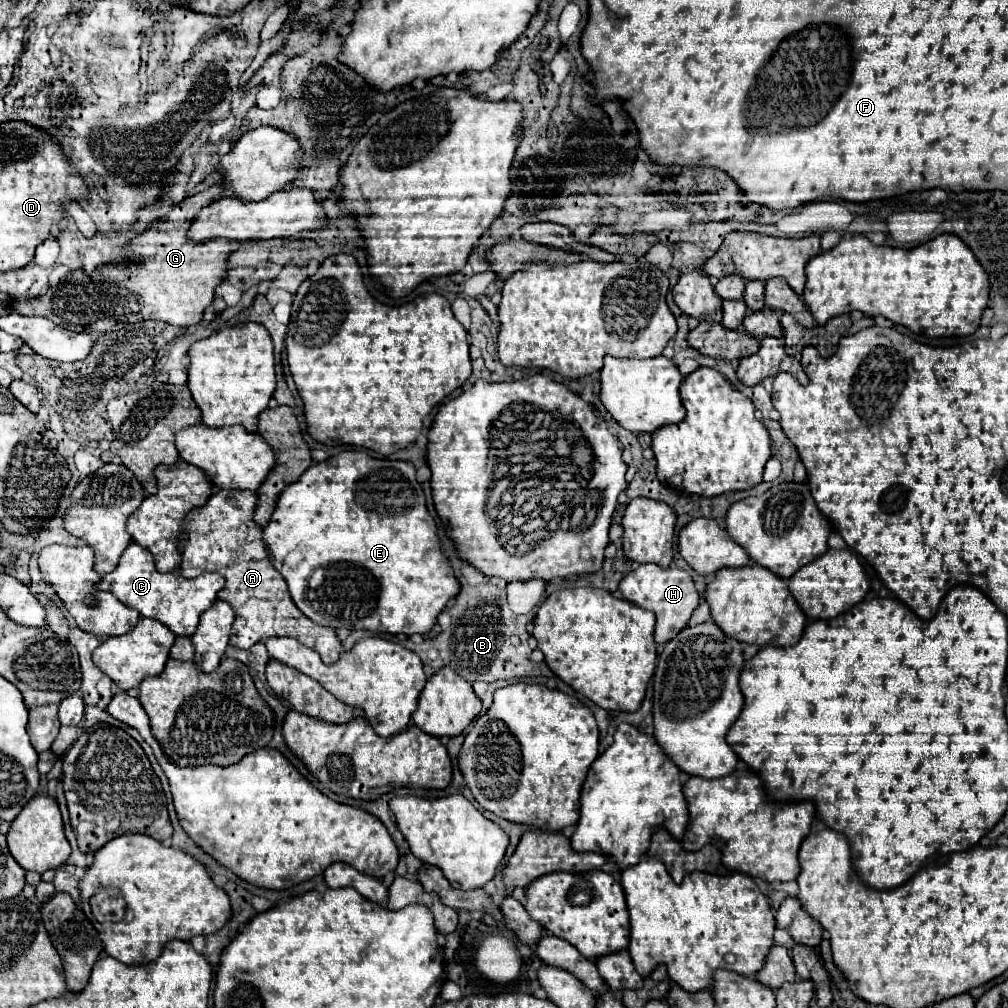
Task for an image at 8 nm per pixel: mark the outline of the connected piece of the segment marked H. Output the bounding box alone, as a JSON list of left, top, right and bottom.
[620,563,700,643]

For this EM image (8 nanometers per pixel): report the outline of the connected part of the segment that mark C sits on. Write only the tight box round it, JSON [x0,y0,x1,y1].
[98,543,224,635]

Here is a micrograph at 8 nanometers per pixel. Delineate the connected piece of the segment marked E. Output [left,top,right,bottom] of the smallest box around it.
[264,451,460,635]

